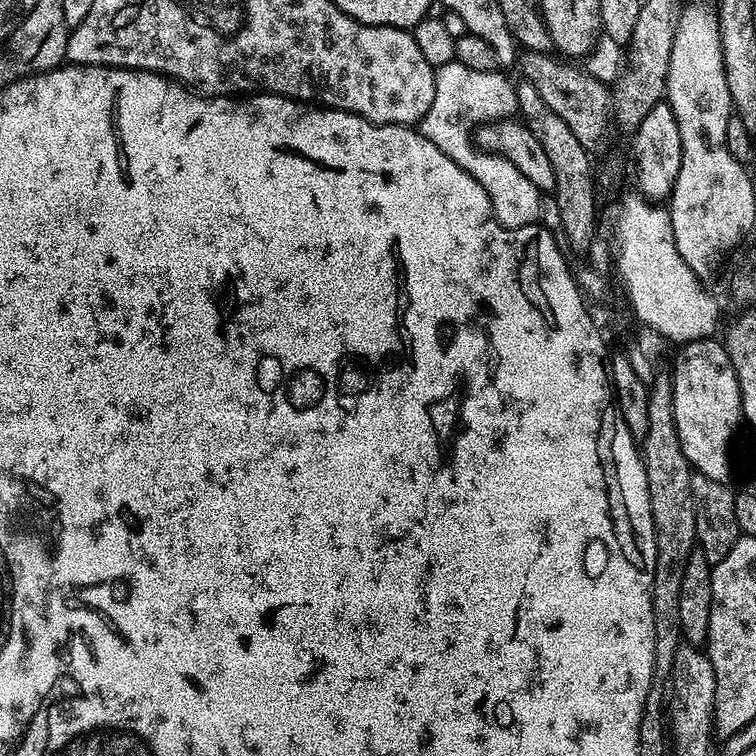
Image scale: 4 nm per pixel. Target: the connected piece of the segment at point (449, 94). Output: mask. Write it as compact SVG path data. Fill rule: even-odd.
M455 62L435 69L434 102L430 102L430 110L420 121L419 131L423 132L430 142L442 142L442 136L444 136L444 144L448 144L450 148L448 152L452 154L452 159L472 149L474 144L471 136L481 125L491 125L495 121L517 115L516 90L513 81L508 81L502 72L500 70L478 72Z

